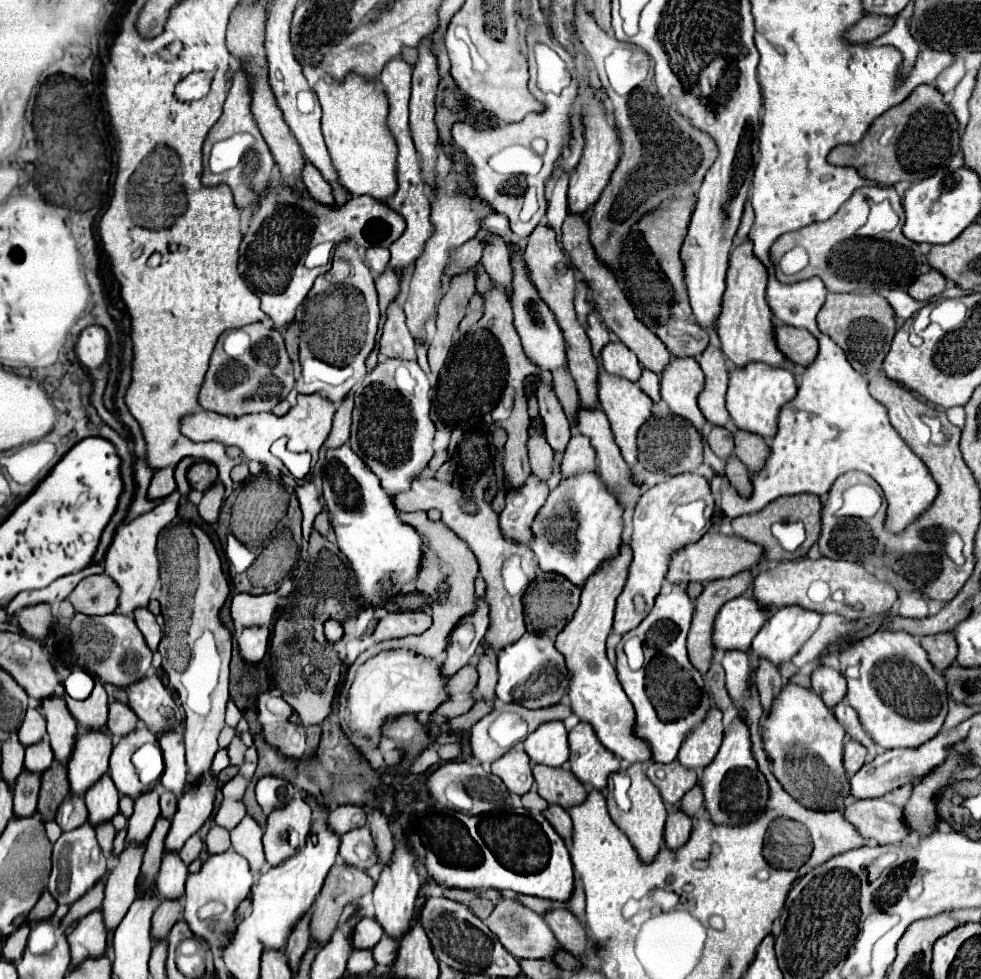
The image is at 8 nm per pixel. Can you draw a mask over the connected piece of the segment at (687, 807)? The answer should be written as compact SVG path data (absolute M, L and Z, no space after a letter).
M693 787L691 791L685 793L685 797L681 799L679 803L679 811L683 811L687 817L697 817L703 809L703 793L701 793L701 787Z

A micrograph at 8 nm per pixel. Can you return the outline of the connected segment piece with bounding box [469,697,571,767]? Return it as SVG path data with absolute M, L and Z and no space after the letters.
M563 697L557 705L551 705L551 707L545 707L545 709L525 709L517 703L511 703L511 705L497 705L489 715L485 715L481 721L477 721L469 733L469 745L471 745L471 753L473 753L473 759L477 759L481 765L491 765L493 761L497 761L499 757L503 757L511 745L515 745L517 741L525 739L527 733L535 731L541 723L545 721L563 721L571 715L571 709L569 709L569 701L567 697Z

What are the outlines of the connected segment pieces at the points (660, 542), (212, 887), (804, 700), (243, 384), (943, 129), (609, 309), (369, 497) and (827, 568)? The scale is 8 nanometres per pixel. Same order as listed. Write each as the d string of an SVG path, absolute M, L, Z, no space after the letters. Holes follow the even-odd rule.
M695 473L675 475L671 481L659 483L641 495L633 515L633 535L631 535L633 563L629 567L629 577L623 587L623 593L617 597L615 623L613 623L615 633L623 635L635 629L641 623L641 619L649 615L653 601L661 589L661 583L667 575L671 555L675 555L675 551L681 551L687 543L695 543L705 533L705 531L691 531L687 525L681 525L679 519L675 517L675 509L679 505L695 499L703 499L705 503L713 501L709 491L709 481Z
M227 849L225 853L211 855L199 873L189 875L187 889L185 889L185 921L189 923L191 931L197 937L203 937L209 945L215 957L227 947L231 941L231 935L235 933L235 913L243 899L249 897L253 887L253 877L247 865L247 859L237 855L233 849Z
M787 683L779 697L775 699L771 713L767 715L767 721L763 723L763 737L765 737L765 751L771 759L773 775L783 785L783 789L795 799L801 801L801 805L809 809L843 809L849 797L849 779L843 769L843 735L845 729L837 723L833 711L821 701L819 695L815 695L811 689ZM813 761L821 763L821 769L815 769Z
M271 319L257 321L224 332L213 351L211 365L201 387L199 403L203 409L217 411L229 417L247 413L271 411L295 387L295 373L289 353L285 349L283 333L277 331Z
M919 85L913 93L881 115L867 135L857 145L837 145L829 153L829 163L833 165L853 165L859 175L879 185L895 185L899 181L923 181L931 177L937 169L947 167L951 157L961 149L959 123L951 111L951 107L943 101L943 95L933 85ZM887 127L895 127L897 133L887 147L879 145L879 137ZM901 131L901 139L899 139Z
M567 215L565 223L563 223L563 249L571 257L573 265L583 275L583 279L589 283L591 303L595 305L597 313L603 317L603 323L607 325L607 329L613 331L639 357L639 363L645 369L651 369L653 373L661 375L663 367L671 361L671 355L669 355L667 347L663 345L663 341L635 317L631 303L627 301L623 289L619 287L619 283L615 279L615 273L605 263L599 261L597 251L593 249L591 241L589 241L589 221L583 215Z
M343 445L339 449L331 449L325 455L325 467L323 467L323 497L327 503L327 509L331 513L331 525L335 531L335 543L339 551L347 557L353 573L355 573L355 587L357 597L361 603L367 603L371 607L383 607L393 599L393 591L401 591L405 583L413 583L415 575L419 575L419 565L423 565L423 537L415 533L415 529L399 519L399 511L393 505L393 499L383 491L379 479L375 473L369 471L369 467L363 463L359 455L351 451L349 445Z
M805 557L801 561L785 561L773 569L759 571L759 575L753 581L753 597L765 607L801 605L801 607L813 609L817 613L837 613L837 615L843 615L847 621L851 621L851 619L863 619L863 617L873 617L873 615L885 615L897 601L897 591L893 585L879 581L875 575L871 575L857 563L833 561L827 557L813 561L813 559ZM813 581L825 581L829 585L831 593L841 589L845 593L845 599L841 603L837 603L831 597L827 597L823 603L813 603L807 595L807 589Z

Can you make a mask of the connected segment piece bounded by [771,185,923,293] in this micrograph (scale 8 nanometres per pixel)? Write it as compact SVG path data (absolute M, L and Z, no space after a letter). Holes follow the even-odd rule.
M877 185L861 187L859 191L855 191L851 195L851 199L847 203L843 203L843 207L831 219L813 223L799 231L785 233L783 237L779 237L775 241L775 245L771 247L773 261L779 261L793 247L803 247L809 253L809 263L803 271L793 273L793 275L777 273L777 277L783 283L795 283L795 281L819 275L823 279L823 283L827 285L827 289L835 291L835 293L851 293L861 287L865 287L865 289L905 289L917 277L919 267L923 263L923 255L919 251L919 245L903 235L903 231L901 231L903 223L905 223L905 211L903 211L901 197L895 191L895 187L877 187ZM873 193L875 195L883 193L883 197L887 197L891 201L893 209L899 213L899 225L893 231L887 231L883 237L859 237L857 231L861 229L861 225L865 225L867 215L869 215L867 199ZM853 247L861 249L861 253L851 253Z

